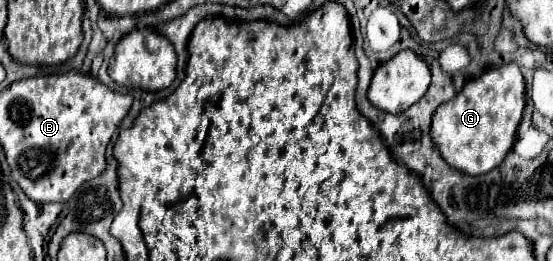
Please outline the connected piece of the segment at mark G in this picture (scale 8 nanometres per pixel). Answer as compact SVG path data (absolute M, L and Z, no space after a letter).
M504 63L500 67L492 67L484 71L480 77L470 79L452 101L446 101L444 105L436 109L432 117L432 141L436 149L440 151L442 159L454 169L468 173L468 175L488 173L490 169L500 165L500 161L504 161L504 157L512 149L524 105L526 105L526 89L524 89L520 67L516 63Z

